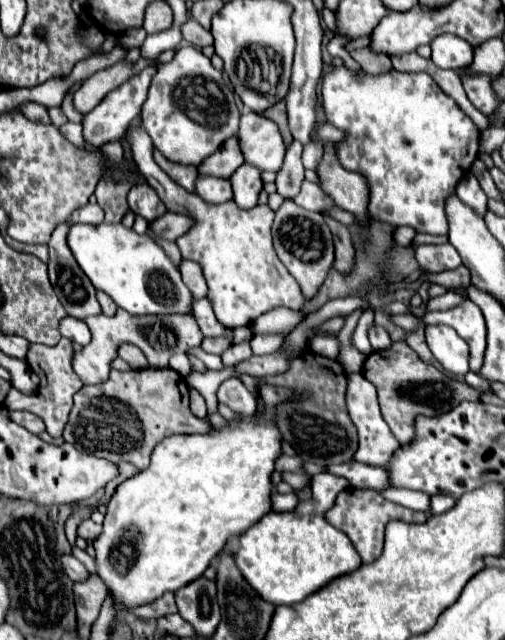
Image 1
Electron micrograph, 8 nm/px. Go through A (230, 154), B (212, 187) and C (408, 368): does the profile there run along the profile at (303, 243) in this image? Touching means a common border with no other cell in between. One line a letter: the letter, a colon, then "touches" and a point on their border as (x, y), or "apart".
A: apart
B: apart
C: apart

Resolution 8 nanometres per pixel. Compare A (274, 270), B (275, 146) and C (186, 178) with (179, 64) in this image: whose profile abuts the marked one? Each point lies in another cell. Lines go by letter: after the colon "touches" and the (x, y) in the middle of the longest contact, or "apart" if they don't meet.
A: touches (148, 135)
B: touches (238, 124)
C: touches (173, 160)

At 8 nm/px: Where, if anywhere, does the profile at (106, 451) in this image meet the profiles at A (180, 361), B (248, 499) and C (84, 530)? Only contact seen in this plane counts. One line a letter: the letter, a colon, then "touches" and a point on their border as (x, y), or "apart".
A: touches (176, 371)
B: touches (172, 435)
C: apart

